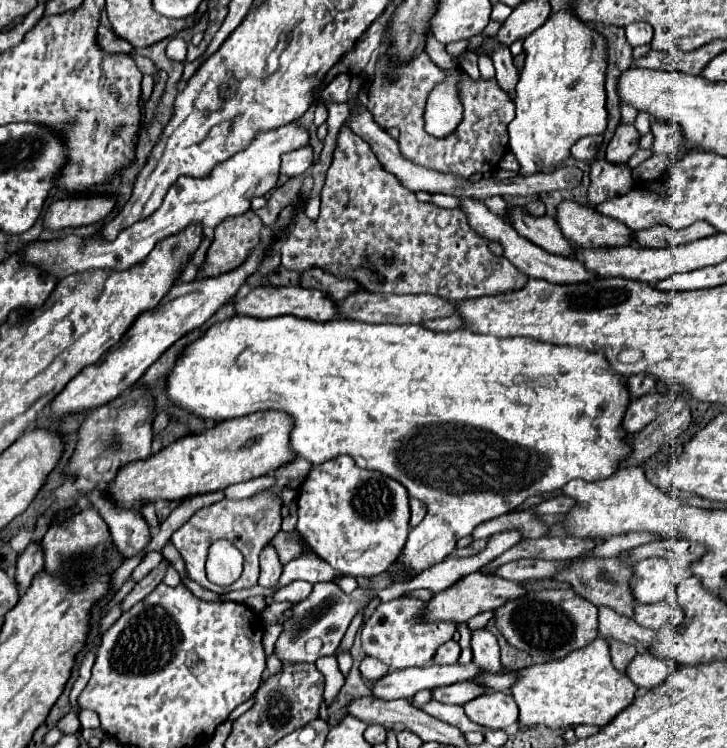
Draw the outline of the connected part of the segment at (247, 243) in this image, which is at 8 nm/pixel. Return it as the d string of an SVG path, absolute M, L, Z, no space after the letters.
M253 210L219 224L219 228L215 228L213 242L207 250L203 274L221 276L239 268L239 264L247 260L253 248L261 244L263 228L265 226L261 218Z

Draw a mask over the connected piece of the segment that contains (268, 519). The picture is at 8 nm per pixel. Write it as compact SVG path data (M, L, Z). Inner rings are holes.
M263 492L263 494L255 494L253 498L247 498L247 500L237 500L237 502L221 500L221 502L215 502L211 506L207 506L207 508L197 510L189 518L189 522L183 524L171 536L171 542L175 544L175 548L183 556L185 572L187 572L189 580L193 580L193 582L201 584L203 588L209 588L209 590L213 590L217 594L227 594L227 592L241 590L241 588L251 588L251 586L257 584L257 578L259 578L259 554L263 552L263 548L273 540L273 536L279 530L281 530L281 502L271 492ZM219 538L227 538L229 542L233 542L235 548L239 548L241 554L245 556L245 564L243 564L245 570L243 570L241 578L235 584L227 586L227 588L211 584L205 578L207 550Z

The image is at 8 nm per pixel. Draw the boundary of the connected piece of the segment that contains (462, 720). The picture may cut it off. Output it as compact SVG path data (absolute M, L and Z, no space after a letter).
M431 700L425 708L423 708L427 714L447 722L447 724L453 724L455 728L459 728L461 732L469 732L469 730L477 730L477 732L485 732L483 726L471 722L465 712L463 712L463 706L451 706L451 704L443 704L443 702L435 702Z

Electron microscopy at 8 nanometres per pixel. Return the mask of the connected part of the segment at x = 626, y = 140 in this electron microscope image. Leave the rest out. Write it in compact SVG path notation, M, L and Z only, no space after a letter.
M619 124L613 140L607 146L607 160L611 164L627 164L627 160L639 150L639 134L633 126Z

